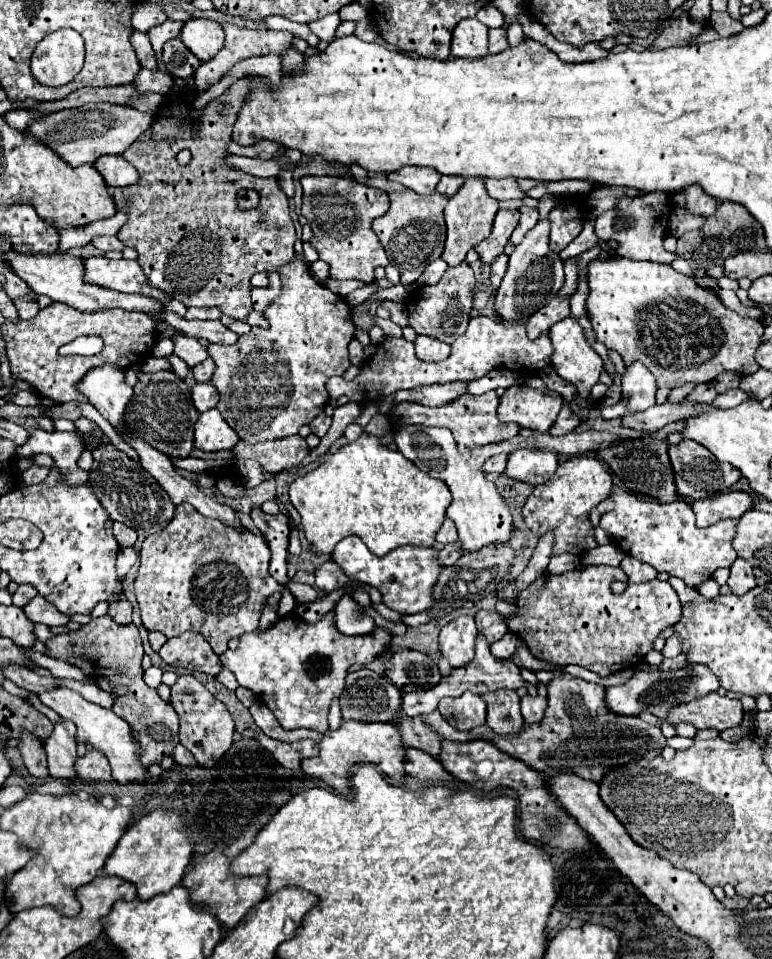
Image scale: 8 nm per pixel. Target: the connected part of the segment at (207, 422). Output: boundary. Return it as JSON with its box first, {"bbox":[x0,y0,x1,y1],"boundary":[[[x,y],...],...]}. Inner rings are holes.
{"bbox":[194,409,238,451],"boundary":[[[208,409],[200,413],[194,425],[194,445],[202,451],[232,449],[238,443],[236,431],[224,421],[218,409]]]}

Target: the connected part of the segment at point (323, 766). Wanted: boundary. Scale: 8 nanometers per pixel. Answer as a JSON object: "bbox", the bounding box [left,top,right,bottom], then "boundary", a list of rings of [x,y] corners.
{"bbox":[302,719,406,793],"boundary":[[[342,719],[340,727],[336,731],[328,729],[320,741],[316,741],[318,745],[318,755],[316,757],[308,757],[302,759],[302,771],[306,775],[324,779],[330,787],[338,789],[340,793],[348,793],[350,787],[350,773],[354,769],[356,763],[376,763],[378,767],[382,767],[382,773],[394,777],[396,781],[400,781],[406,771],[404,771],[404,743],[400,741],[400,733],[398,729],[390,723],[364,723],[364,721],[346,721]]]}

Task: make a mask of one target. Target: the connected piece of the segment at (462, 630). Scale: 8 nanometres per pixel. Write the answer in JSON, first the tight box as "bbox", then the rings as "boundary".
{"bbox":[440,615,476,667],"boundary":[[[462,615],[454,621],[448,621],[440,629],[440,653],[452,667],[462,667],[474,657],[474,639],[476,639],[474,617]]]}

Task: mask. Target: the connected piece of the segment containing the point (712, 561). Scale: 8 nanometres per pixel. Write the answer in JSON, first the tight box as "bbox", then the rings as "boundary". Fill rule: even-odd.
{"bbox":[600,489,738,587],"boundary":[[[622,489],[612,491],[608,499],[614,501],[614,509],[600,517],[600,527],[610,533],[612,541],[624,553],[652,565],[656,571],[666,571],[668,575],[682,579],[688,587],[698,587],[708,581],[718,567],[730,567],[738,557],[730,545],[738,519],[724,519],[712,527],[700,529],[696,527],[692,507],[684,499],[660,503]]]}

